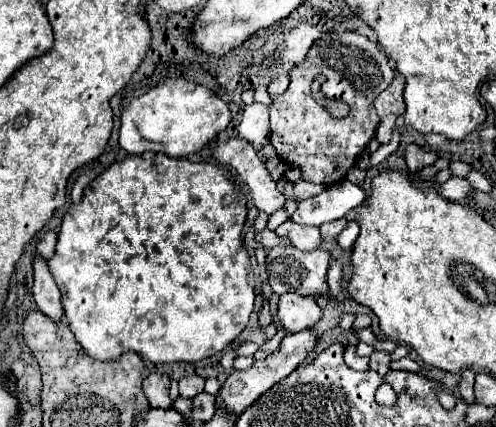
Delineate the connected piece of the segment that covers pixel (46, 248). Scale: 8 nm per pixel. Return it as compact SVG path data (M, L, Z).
M46 232L44 238L38 242L38 254L40 254L44 260L50 260L50 258L54 256L56 240L58 240L58 236L56 236L54 232Z

